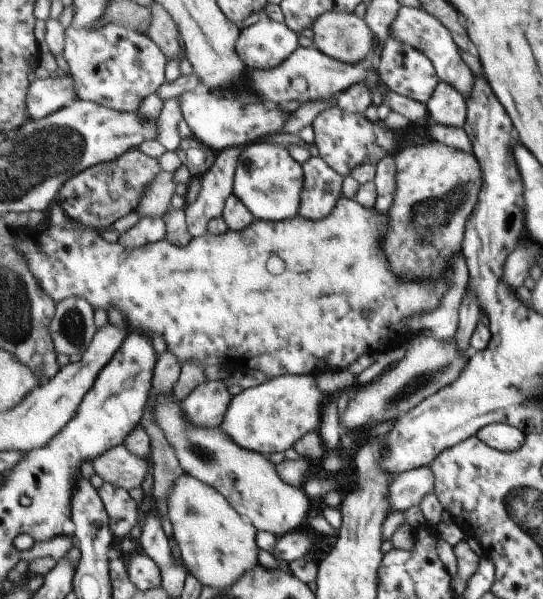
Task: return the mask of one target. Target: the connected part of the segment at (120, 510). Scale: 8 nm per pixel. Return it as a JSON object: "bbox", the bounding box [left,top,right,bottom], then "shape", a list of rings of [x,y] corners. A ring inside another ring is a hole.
{"bbox":[99,483,143,539],"shape":[[[104,483],[99,490],[106,511],[109,513],[111,528],[119,539],[128,538],[136,525],[142,524],[143,514],[138,502],[130,497],[126,489]]]}

